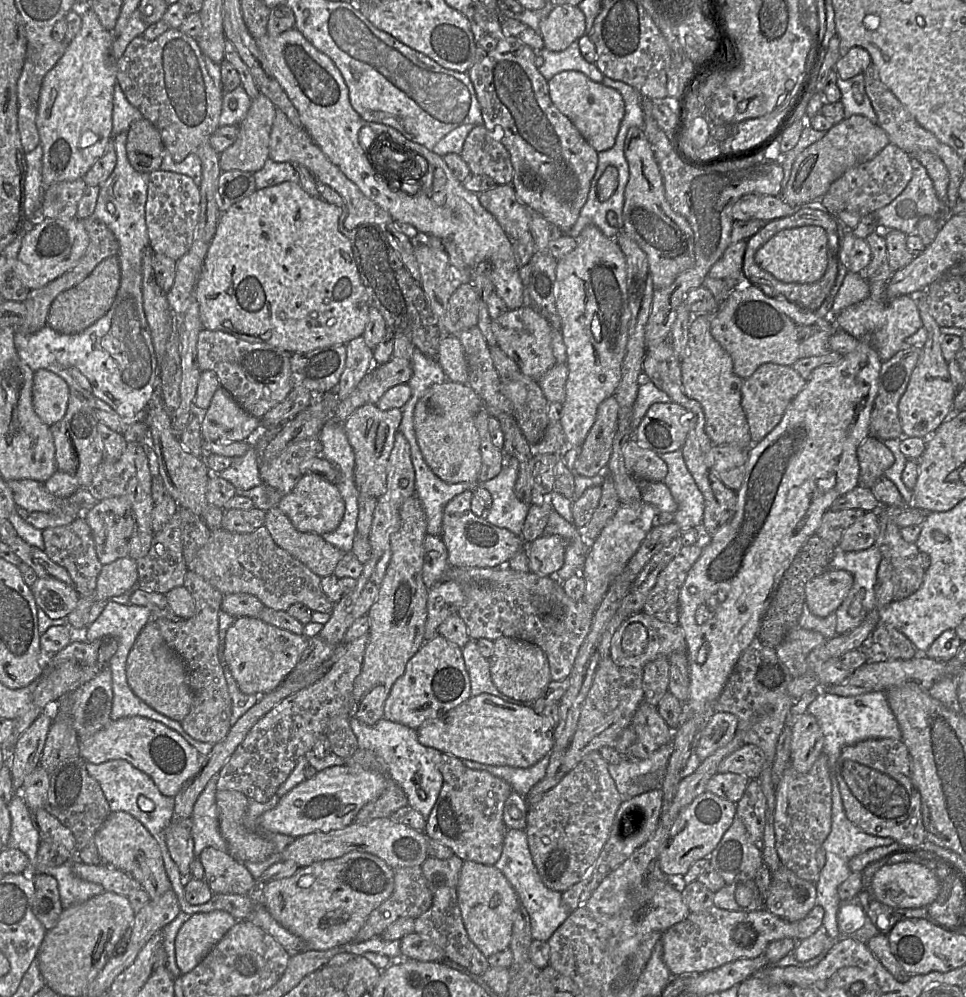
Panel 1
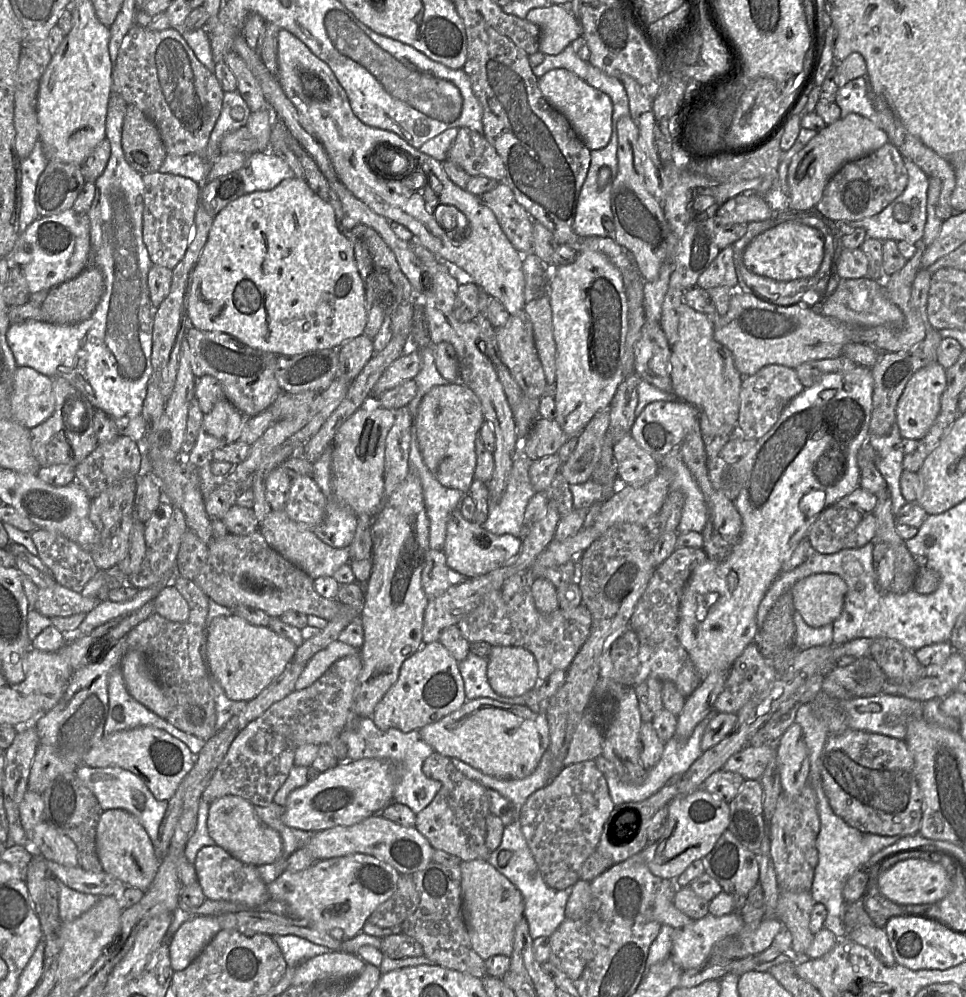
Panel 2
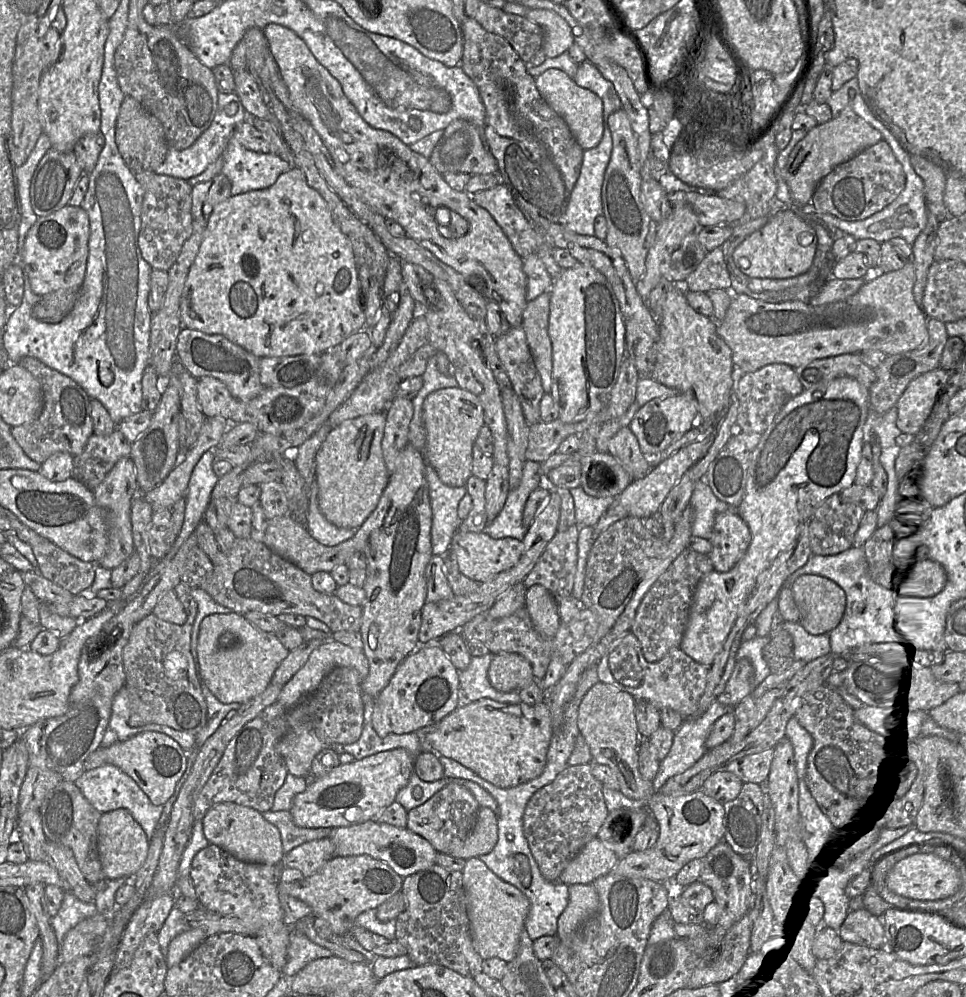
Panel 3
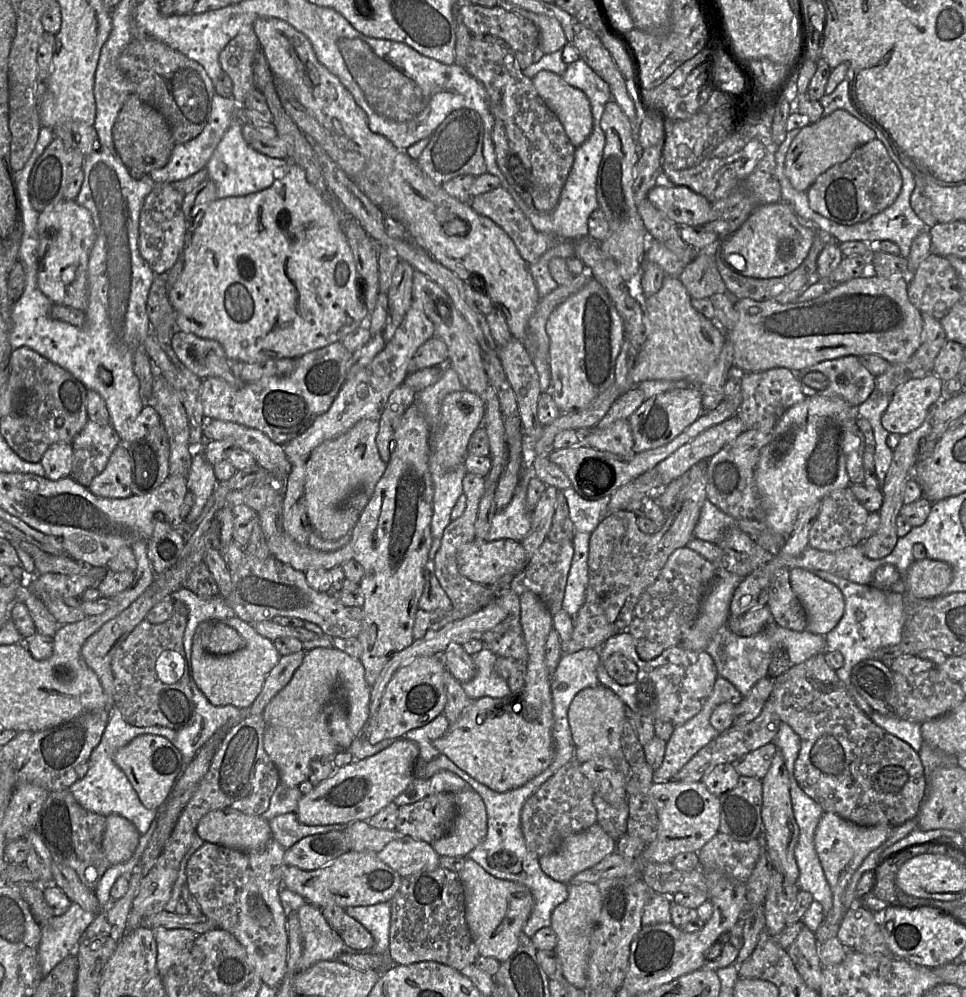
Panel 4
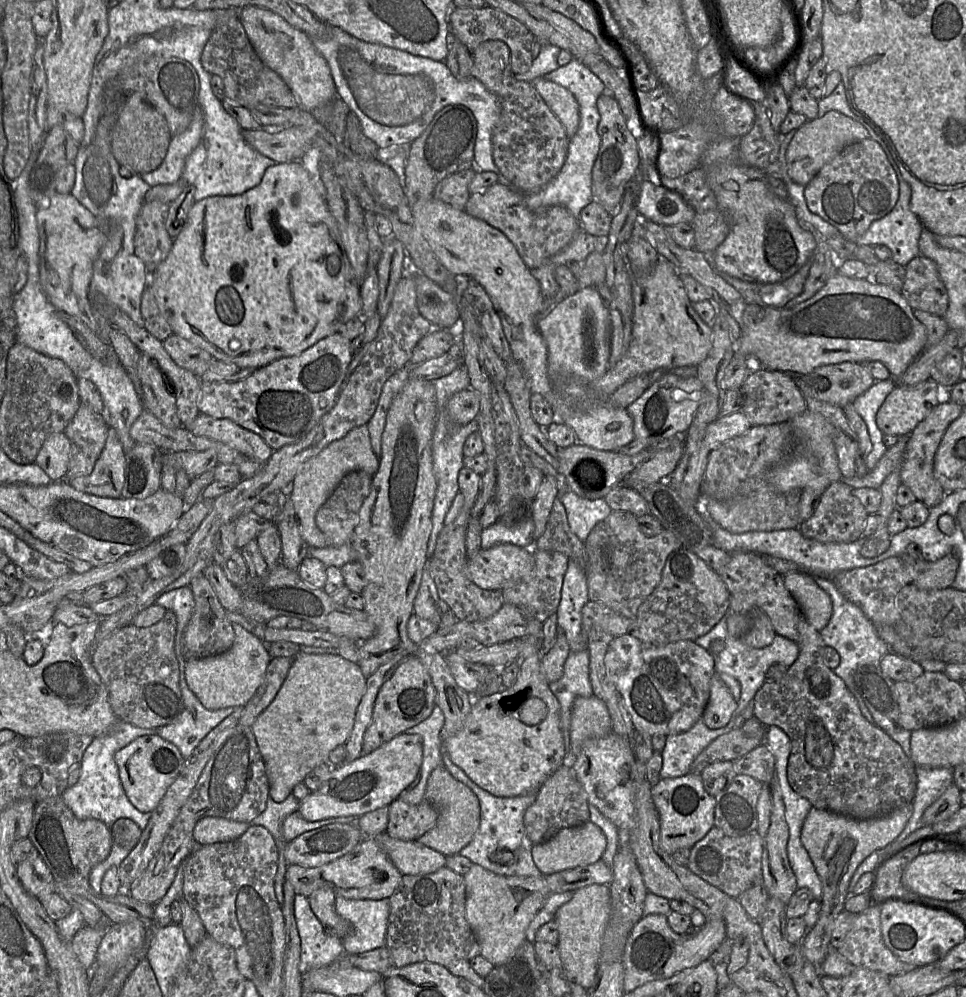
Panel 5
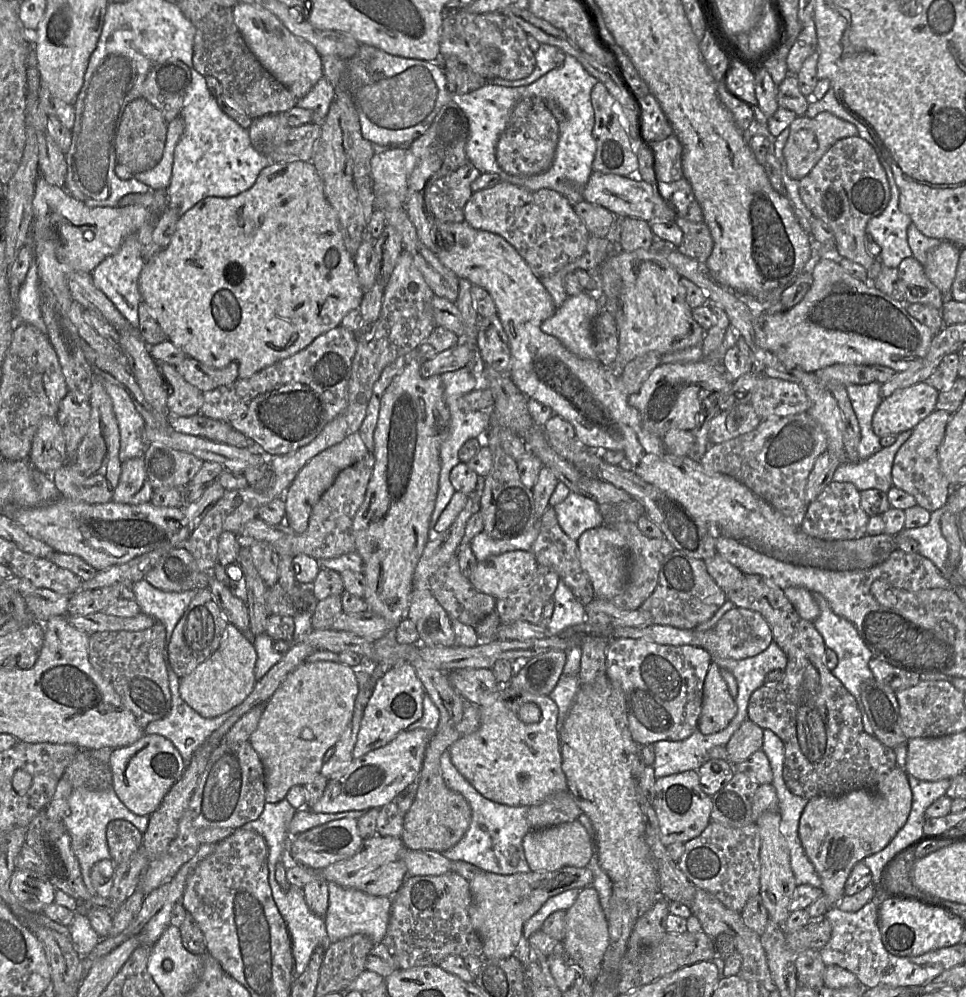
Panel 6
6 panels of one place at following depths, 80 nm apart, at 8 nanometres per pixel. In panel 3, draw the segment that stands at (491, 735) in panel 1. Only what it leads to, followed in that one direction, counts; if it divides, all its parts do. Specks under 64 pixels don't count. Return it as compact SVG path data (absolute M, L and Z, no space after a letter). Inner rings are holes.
M482 698L472 702L462 701L432 732L426 734L426 741L434 753L454 759L494 786L510 788L532 780L542 773L552 735L551 714L545 701L536 705L524 702L502 705L493 699Z

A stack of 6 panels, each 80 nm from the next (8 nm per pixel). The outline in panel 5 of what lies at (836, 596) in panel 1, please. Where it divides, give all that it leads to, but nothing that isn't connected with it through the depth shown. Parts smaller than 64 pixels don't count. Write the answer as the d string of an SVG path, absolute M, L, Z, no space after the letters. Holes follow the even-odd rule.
M793 571L784 576L785 588L795 599L809 624L821 631L832 616L830 595L805 571Z

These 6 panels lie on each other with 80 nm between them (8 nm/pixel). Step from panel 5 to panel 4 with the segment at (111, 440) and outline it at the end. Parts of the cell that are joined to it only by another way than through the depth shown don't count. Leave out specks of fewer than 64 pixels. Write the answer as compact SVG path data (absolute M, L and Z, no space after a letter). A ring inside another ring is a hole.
M119 444L112 452L105 469L87 487L95 496L122 499L132 495L132 469L127 446Z

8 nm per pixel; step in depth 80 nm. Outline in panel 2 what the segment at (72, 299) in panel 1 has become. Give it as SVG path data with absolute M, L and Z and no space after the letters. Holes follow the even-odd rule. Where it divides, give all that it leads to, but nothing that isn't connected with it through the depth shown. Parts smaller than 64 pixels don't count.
M89 264L78 276L51 288L41 304L45 321L70 325L90 317L104 291L100 269Z

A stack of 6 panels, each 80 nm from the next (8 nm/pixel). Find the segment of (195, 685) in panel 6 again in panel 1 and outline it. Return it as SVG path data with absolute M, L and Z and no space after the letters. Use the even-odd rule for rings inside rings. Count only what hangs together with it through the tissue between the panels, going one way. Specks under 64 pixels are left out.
M236 617L223 639L222 660L240 691L264 695L274 690L295 668L309 645L308 637L265 623L257 617Z

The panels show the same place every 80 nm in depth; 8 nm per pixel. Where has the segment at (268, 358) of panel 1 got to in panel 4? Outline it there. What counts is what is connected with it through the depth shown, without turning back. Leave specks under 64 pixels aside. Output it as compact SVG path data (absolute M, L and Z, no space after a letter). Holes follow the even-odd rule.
M176 330L169 345L179 361L200 379L220 378L235 388L246 384L233 374L232 361L217 341Z

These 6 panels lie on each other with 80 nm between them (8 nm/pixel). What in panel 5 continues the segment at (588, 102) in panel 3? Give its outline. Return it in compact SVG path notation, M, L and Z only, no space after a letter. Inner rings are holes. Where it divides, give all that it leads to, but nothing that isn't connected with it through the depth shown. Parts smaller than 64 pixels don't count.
M544 77L533 82L538 94L563 125L568 138L575 135L579 127L579 105L571 92L566 88L547 80Z

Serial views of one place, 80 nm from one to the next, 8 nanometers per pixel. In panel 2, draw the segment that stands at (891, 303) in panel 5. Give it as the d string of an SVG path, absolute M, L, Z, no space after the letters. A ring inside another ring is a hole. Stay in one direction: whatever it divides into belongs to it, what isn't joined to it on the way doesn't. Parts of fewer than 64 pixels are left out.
M916 244L917 250L912 258L897 272L886 276L883 281L885 292L895 305L897 305L904 315L904 323L901 327L889 326L850 326L840 320L826 316L806 304L793 304L781 306L763 300L751 293L744 293L738 290L733 291L730 298L729 309L724 316L715 316L713 319L714 339L726 347L732 354L736 369L742 377L755 374L762 367L770 364L779 364L795 369L800 364L810 360L820 360L835 358L842 354L843 347L849 342L869 344L881 352L899 352L908 350L912 346L920 343L926 335L925 325L911 306L911 289L917 271L921 268L921 258L926 249L925 245Z

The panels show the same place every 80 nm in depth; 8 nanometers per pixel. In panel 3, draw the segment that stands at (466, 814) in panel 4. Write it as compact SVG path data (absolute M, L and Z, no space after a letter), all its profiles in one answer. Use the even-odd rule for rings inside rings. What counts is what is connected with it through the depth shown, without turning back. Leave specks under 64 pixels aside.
M480 807L471 833L465 840L454 838L449 846L448 855L465 860L478 857L490 853L497 841L497 816L488 807Z

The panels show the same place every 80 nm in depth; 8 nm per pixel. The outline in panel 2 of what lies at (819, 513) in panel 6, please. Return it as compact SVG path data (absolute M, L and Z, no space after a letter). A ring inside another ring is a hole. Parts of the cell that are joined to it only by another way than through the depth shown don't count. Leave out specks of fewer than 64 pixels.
M835 504L826 507L807 535L813 550L820 554L834 554L842 550L846 537L856 528L863 515L859 510Z

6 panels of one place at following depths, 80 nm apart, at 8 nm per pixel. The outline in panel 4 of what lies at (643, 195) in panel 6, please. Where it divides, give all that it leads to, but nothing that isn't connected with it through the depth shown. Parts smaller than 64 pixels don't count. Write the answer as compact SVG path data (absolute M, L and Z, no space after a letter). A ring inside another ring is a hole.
M655 186L647 200L678 226L703 226L715 219L711 203L702 195L683 186Z

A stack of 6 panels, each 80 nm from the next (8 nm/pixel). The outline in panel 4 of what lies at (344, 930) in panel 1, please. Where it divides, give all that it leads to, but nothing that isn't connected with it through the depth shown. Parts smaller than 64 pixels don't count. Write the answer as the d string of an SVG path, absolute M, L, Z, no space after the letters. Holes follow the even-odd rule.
M349 850L316 870L306 871L295 866L287 866L283 872L282 887L319 908L338 905L345 909L391 901L400 887L401 879L402 877L395 870L373 853Z

